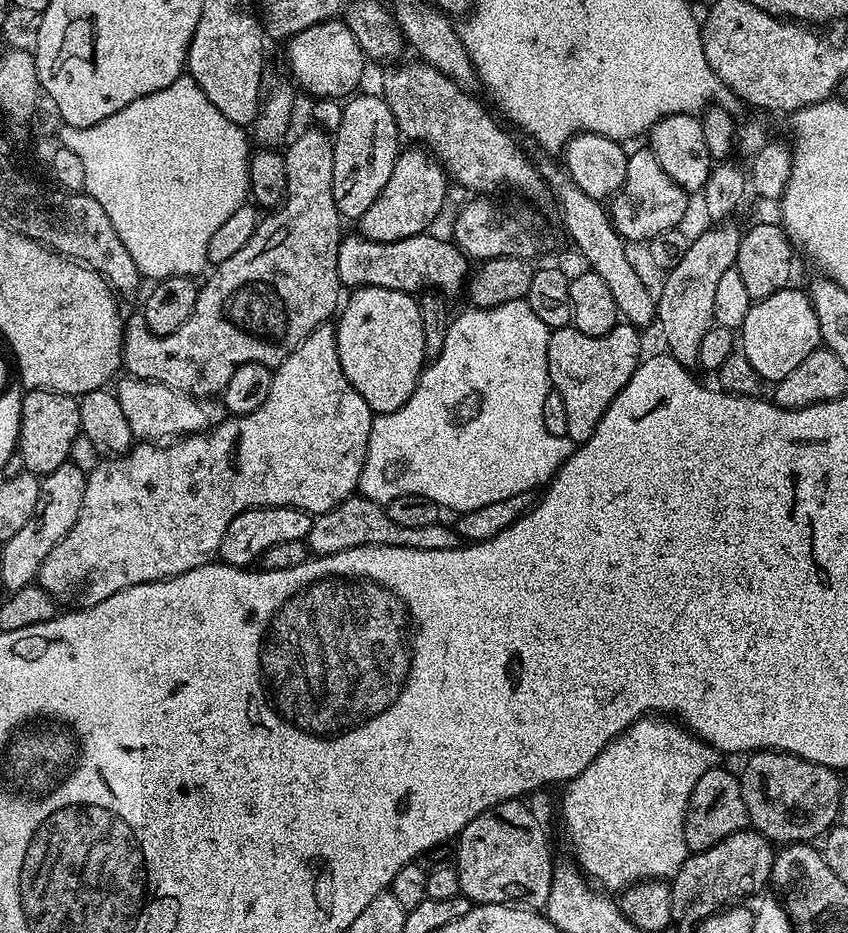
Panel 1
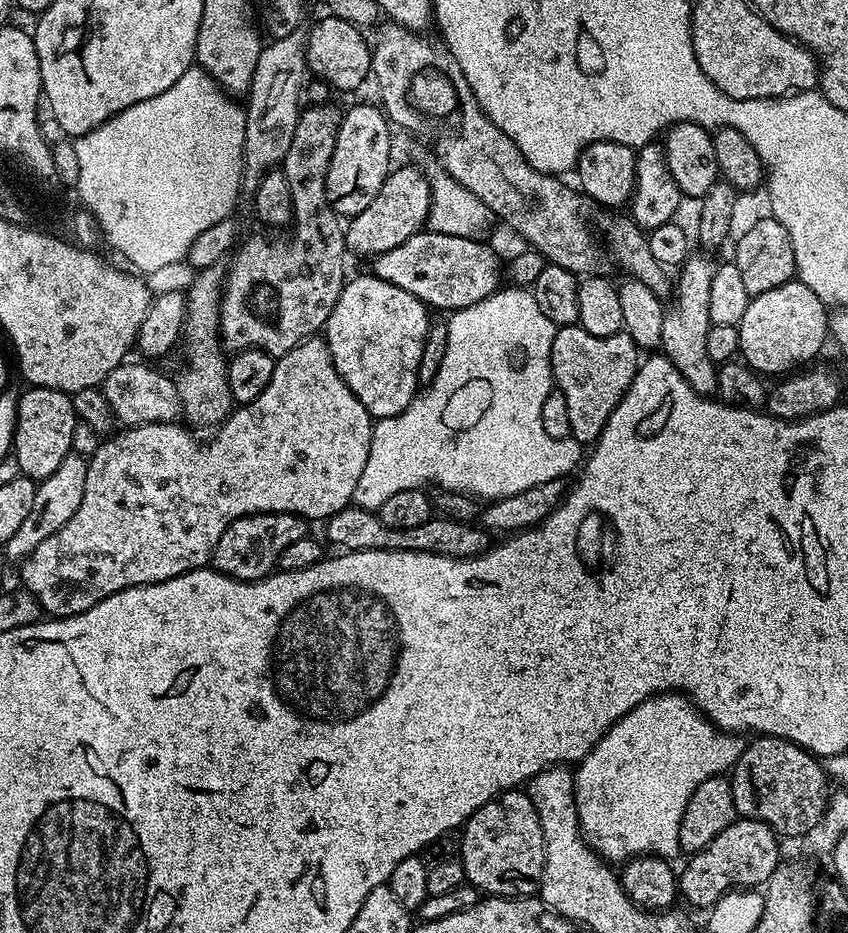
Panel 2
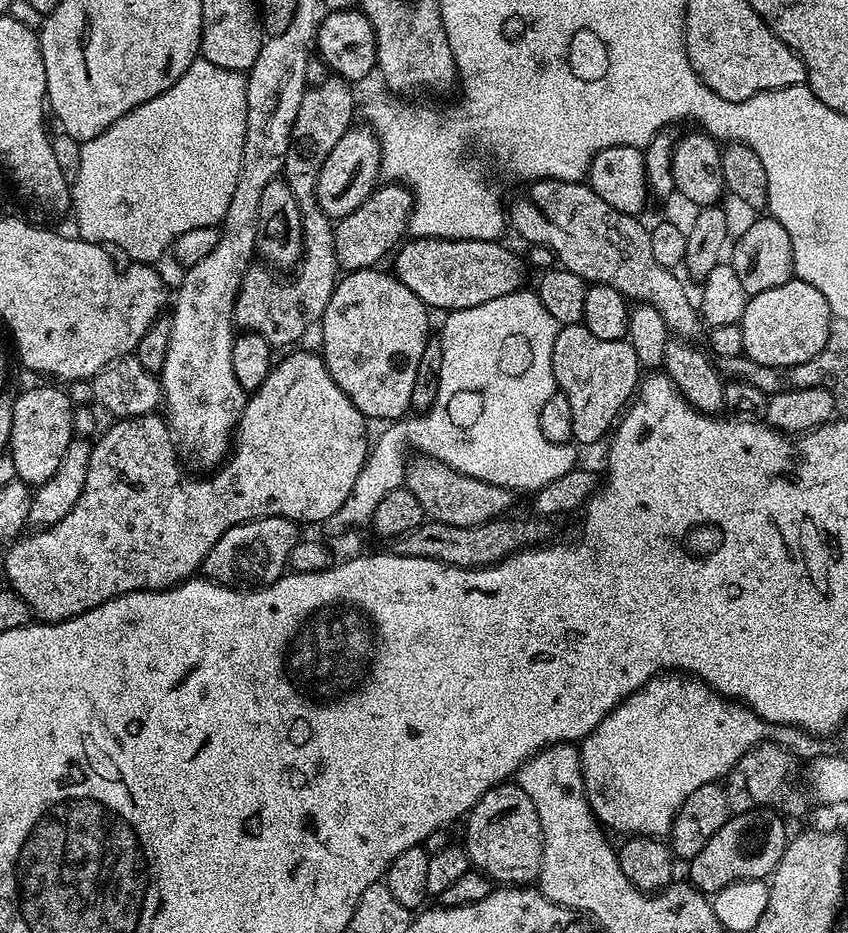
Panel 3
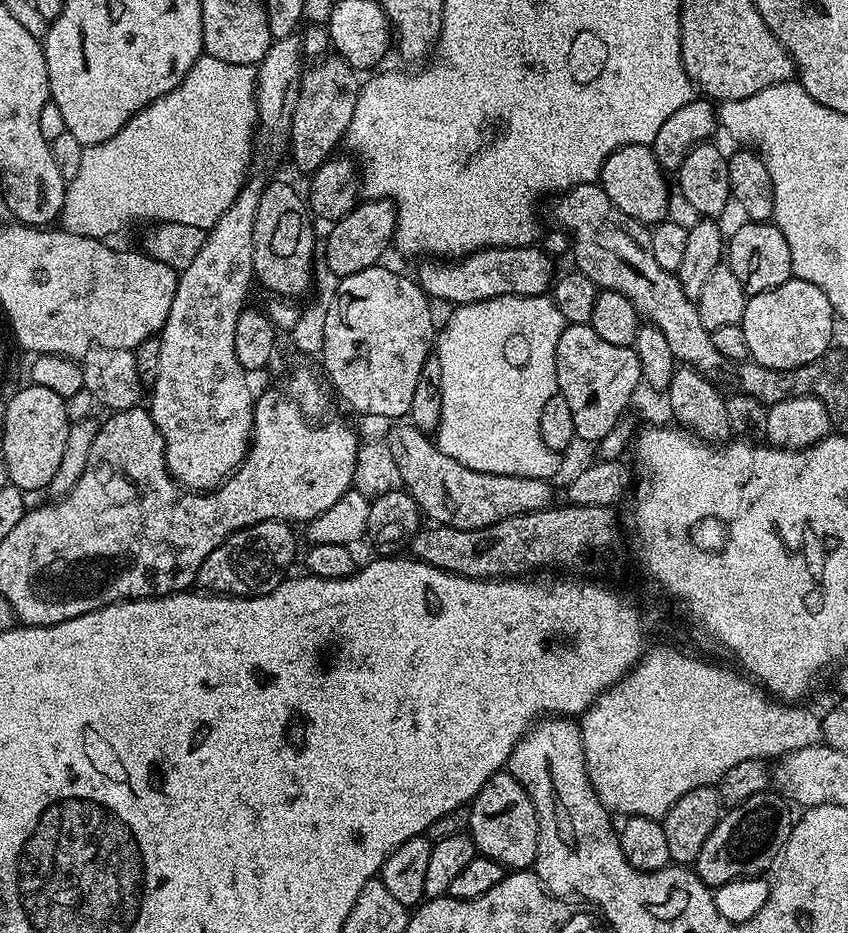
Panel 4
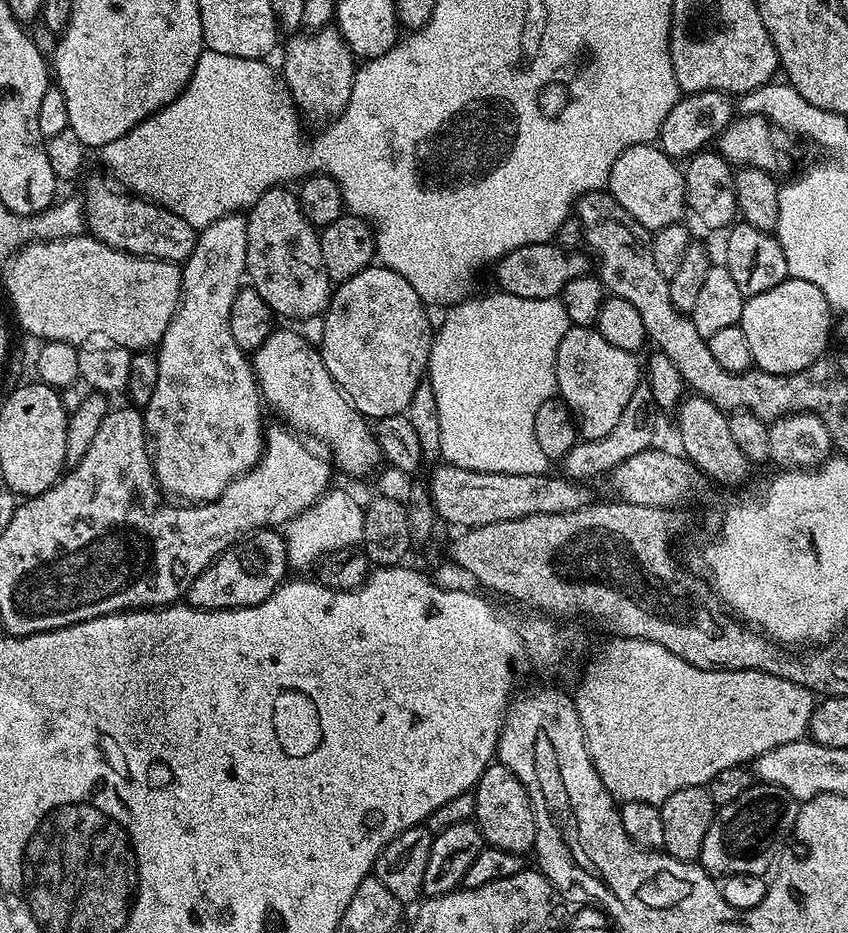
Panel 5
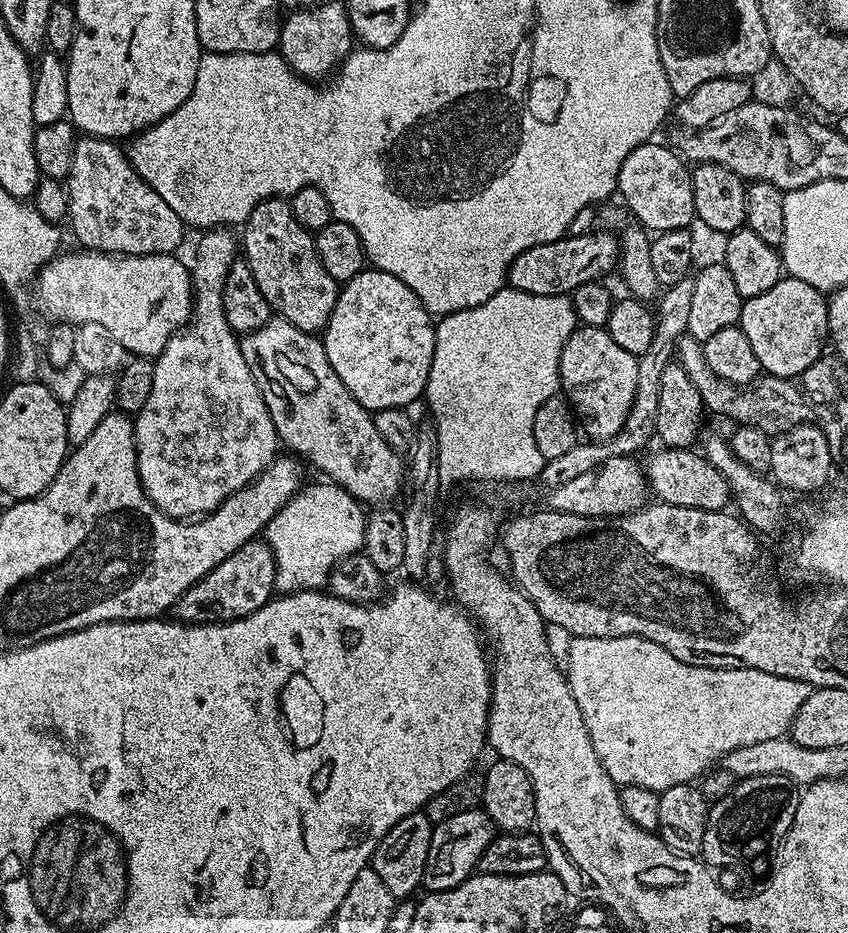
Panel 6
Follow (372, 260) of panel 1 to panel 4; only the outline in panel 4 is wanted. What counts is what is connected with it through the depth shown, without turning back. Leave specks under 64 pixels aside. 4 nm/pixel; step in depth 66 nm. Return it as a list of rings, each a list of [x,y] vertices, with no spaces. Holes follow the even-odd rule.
[[[540,246],[519,248],[483,248],[469,256],[449,262],[444,258],[424,258],[414,279],[433,301],[445,300],[448,306],[473,304],[499,296],[542,296],[554,283],[553,257]]]

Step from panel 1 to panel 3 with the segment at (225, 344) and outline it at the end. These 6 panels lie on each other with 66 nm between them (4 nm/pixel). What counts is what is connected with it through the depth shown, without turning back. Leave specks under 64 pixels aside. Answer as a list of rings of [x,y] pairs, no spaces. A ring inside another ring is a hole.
[[[332,74],[321,85],[314,85],[305,91],[302,102],[298,106],[298,118],[294,118],[292,141],[290,150],[286,150],[282,179],[290,186],[290,190],[294,190],[294,198],[298,202],[300,217],[304,223],[304,255],[301,256],[298,267],[288,275],[277,274],[268,266],[249,267],[236,295],[235,327],[245,332],[256,332],[273,346],[292,344],[295,340],[302,339],[311,330],[312,324],[319,325],[323,321],[326,306],[336,289],[338,265],[334,250],[334,222],[316,204],[316,187],[318,186],[318,174],[322,170],[322,165],[325,164],[330,150],[334,150],[338,138],[342,138],[342,134],[346,134],[349,128],[353,127],[352,111],[356,108],[356,100],[352,97],[352,88],[353,85],[349,81]]]

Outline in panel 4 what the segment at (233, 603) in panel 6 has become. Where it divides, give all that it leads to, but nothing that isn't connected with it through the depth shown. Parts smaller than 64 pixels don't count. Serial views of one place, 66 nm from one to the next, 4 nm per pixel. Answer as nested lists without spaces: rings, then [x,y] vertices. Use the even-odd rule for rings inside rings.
[[[267,520],[232,532],[230,538],[226,538],[226,542],[222,542],[222,546],[218,546],[218,550],[213,550],[206,557],[206,562],[202,562],[196,575],[196,584],[205,593],[222,596],[250,597],[270,594],[277,586],[284,583],[289,575],[288,567],[291,566],[292,559],[296,556],[296,536],[292,533],[292,528],[291,523],[282,520]]]

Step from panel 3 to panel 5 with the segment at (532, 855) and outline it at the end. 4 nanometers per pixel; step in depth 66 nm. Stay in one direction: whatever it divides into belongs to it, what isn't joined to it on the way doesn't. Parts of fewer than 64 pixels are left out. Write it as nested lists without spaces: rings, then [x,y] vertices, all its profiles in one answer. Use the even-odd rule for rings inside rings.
[[[493,762],[478,778],[474,789],[476,794],[476,814],[474,823],[484,836],[485,845],[528,854],[536,847],[536,819],[532,809],[532,800],[522,782],[502,763]]]

